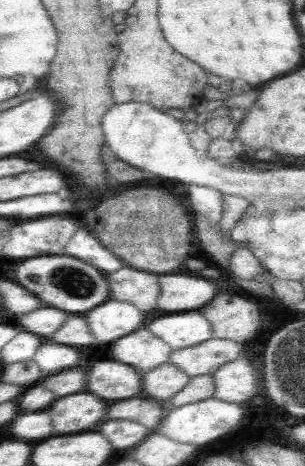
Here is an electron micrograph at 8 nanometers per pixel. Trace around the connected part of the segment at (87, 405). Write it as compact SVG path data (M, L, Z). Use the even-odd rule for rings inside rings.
M86 391L53 400L49 406L53 433L77 433L95 427L105 415L105 401Z

